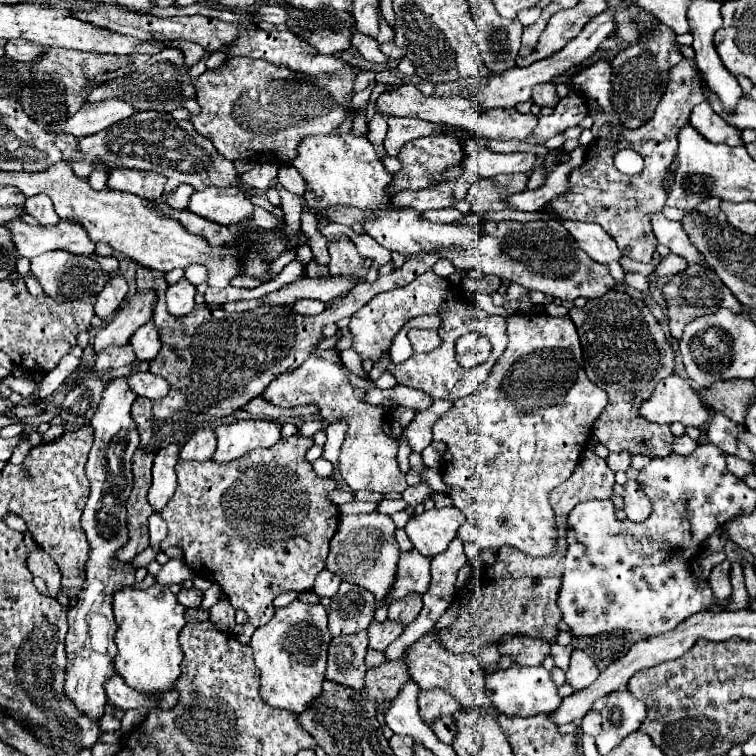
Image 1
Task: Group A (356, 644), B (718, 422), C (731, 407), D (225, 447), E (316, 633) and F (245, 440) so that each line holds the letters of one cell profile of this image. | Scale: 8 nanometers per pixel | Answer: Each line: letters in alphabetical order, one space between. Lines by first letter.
A
B
C
D F
E

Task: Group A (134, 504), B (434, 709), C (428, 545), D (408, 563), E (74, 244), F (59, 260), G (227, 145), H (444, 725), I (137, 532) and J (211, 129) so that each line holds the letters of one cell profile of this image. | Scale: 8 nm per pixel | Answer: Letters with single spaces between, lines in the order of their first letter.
A I
B
C
D
E
F
G J
H

